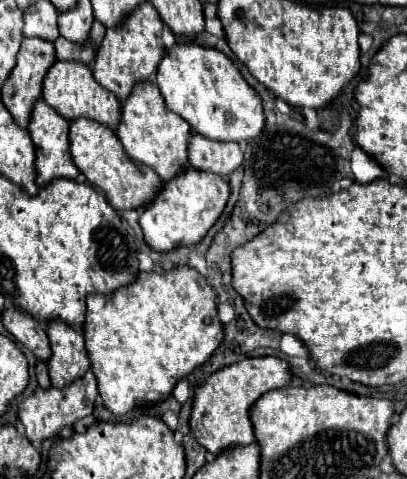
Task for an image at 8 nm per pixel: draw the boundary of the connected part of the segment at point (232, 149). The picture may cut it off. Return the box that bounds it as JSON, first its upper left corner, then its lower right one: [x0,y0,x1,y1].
[190,135,244,179]

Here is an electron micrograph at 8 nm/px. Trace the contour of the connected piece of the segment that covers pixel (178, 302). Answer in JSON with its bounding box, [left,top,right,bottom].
[84,267,224,417]

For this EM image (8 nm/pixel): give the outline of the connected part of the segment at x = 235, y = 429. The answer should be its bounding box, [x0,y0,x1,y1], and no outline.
[190,357,292,453]

